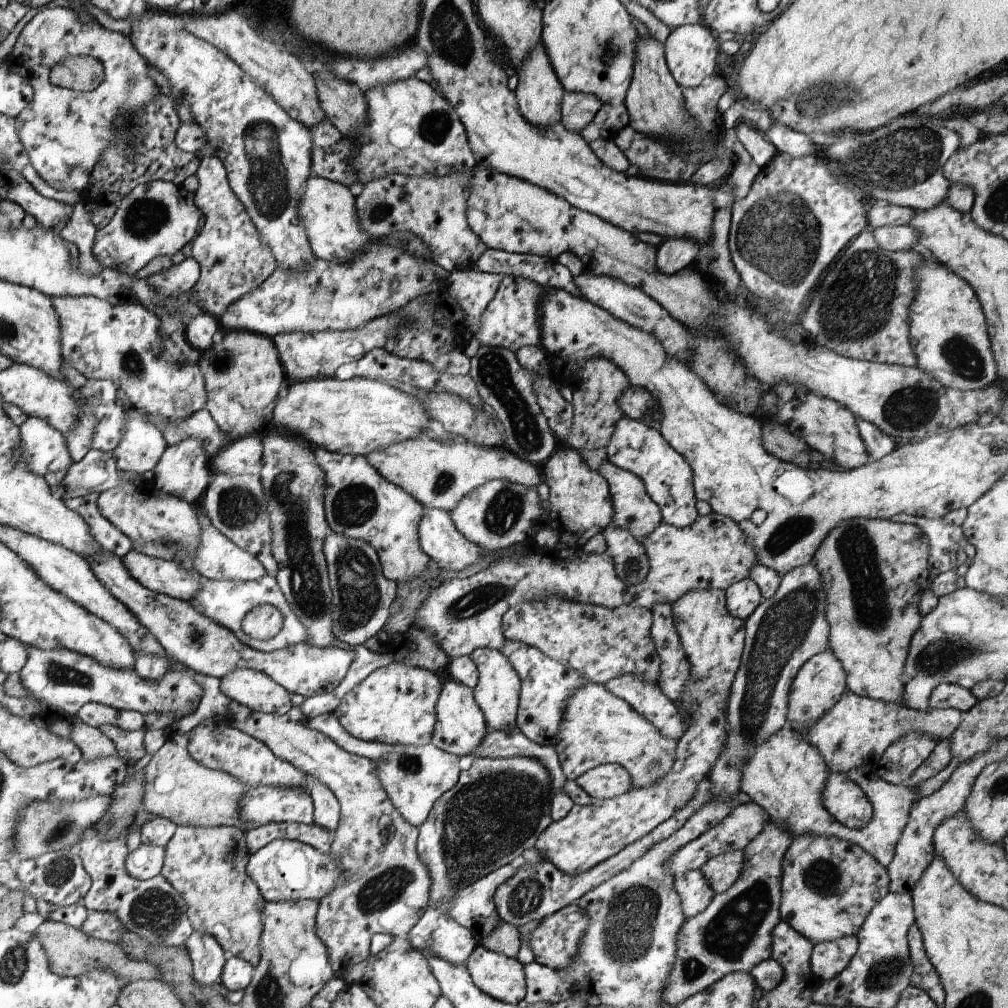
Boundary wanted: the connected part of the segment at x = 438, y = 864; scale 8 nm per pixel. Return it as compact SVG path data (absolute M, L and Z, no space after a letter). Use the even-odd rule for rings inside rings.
M515 756L510 758L499 758L493 759L490 757L476 758L468 770L461 770L458 782L450 788L449 791L446 791L432 807L428 818L419 826L419 835L417 838L417 851L420 860L427 866L429 870L429 875L432 879L431 891L428 901L428 906L425 908L420 920L410 929L408 934L408 940L411 945L420 952L428 950L430 953L433 953L436 957L440 957L445 961L449 961L453 965L461 965L462 963L468 960L468 957L471 955L471 952L474 952L474 949L478 945L478 941L474 939L471 930L463 927L459 922L456 922L454 919L449 917L449 910L447 905L455 899L457 891L462 890L464 887L472 884L474 881L480 880L483 876L502 868L508 864L516 863L521 861L523 852L526 849L531 849L535 846L536 840L548 825L553 821L550 817L550 802L553 797L553 784L552 777L548 772L548 769L539 761L533 758L528 758L525 756Z

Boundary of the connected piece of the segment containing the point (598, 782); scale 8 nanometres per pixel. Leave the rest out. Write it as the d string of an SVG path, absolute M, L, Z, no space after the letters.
M616 763L591 766L576 782L596 800L613 799L633 788L631 774Z

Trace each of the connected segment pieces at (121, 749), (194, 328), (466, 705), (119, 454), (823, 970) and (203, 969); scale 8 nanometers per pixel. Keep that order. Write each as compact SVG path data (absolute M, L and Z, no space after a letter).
M102 724L98 729L114 742L119 757L126 764L140 760L147 753L144 744L145 728L125 731L113 724Z
M202 312L198 316L194 315L194 318L191 318L185 325L185 335L189 343L200 353L212 348L219 334L218 318L208 313Z
M455 681L444 682L436 703L437 721L431 743L443 751L461 757L471 752L485 739L490 732L484 713L478 706L474 689Z
M134 407L129 410L126 422L124 438L111 451L116 466L138 475L153 470L168 446L164 435Z
M856 935L814 944L810 964L816 982L832 980L838 976L852 960L858 945Z
M194 930L184 944L193 964L193 978L203 987L218 984L221 972L228 958L225 950L215 938L203 930Z

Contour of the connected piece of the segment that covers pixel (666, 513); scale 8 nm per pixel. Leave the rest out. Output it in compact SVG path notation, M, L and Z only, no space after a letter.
M623 416L616 424L609 445L607 459L622 470L633 472L645 484L647 495L660 507L664 523L678 528L690 526L699 515L698 500L693 485L693 470L686 459L662 436L656 427Z

